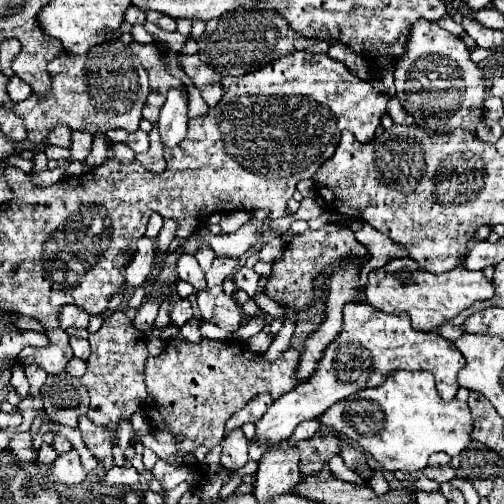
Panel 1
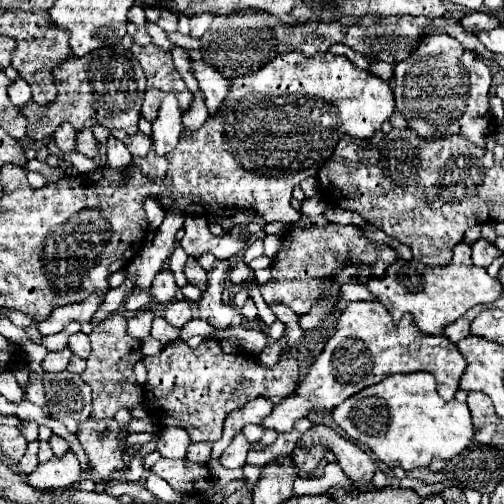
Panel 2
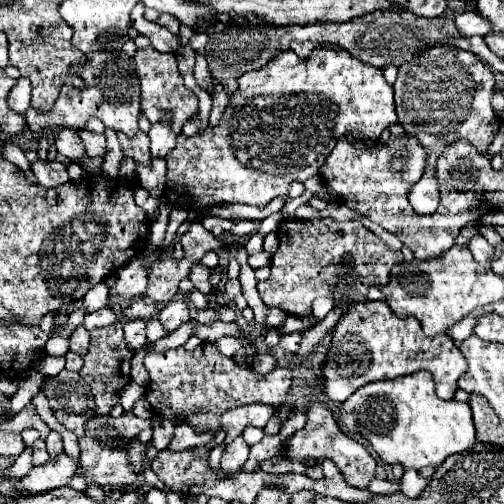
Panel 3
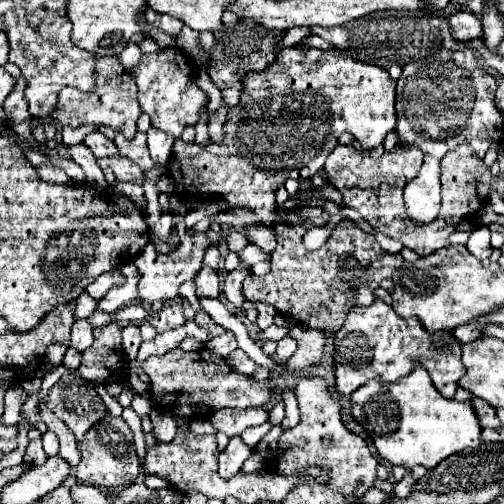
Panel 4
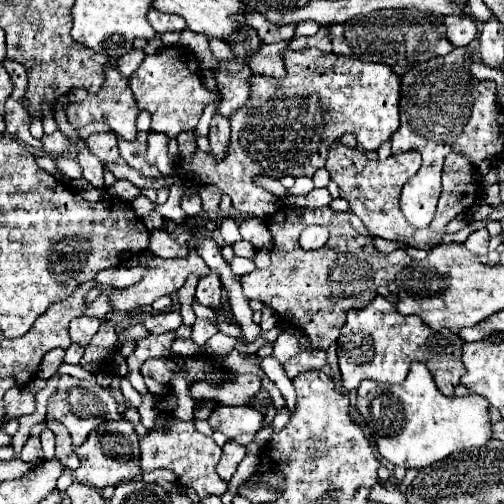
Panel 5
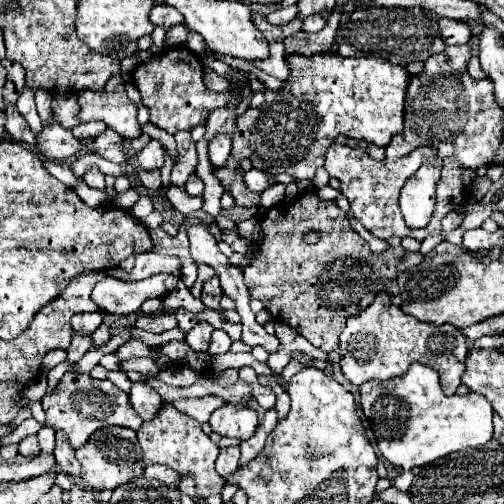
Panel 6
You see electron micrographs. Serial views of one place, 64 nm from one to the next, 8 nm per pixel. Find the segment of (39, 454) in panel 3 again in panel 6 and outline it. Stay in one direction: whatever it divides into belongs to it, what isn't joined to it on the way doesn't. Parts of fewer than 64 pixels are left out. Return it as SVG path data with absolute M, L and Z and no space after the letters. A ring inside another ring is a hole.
M26 436L26 438L18 444L18 452L20 452L22 456L36 456L36 454L40 454L40 446L38 446L36 436Z

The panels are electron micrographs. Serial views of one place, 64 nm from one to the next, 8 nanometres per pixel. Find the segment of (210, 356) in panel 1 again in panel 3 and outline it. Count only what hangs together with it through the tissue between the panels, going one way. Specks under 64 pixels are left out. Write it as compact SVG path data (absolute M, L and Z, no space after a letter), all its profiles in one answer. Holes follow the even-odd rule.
M202 342L194 352L174 348L166 350L164 354L146 354L144 366L150 372L146 400L150 402L152 410L174 424L188 424L196 434L218 432L220 416L230 408L252 402L264 402L274 408L284 404L294 382L292 368L276 366L266 376L258 376L252 366L238 366L234 358L220 354L212 342Z

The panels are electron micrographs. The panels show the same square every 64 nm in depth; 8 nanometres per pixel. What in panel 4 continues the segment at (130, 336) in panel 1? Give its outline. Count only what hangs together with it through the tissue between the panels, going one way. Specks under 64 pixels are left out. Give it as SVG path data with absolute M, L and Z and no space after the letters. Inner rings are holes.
M116 322L96 328L92 346L82 354L78 374L94 386L128 382L128 358L122 348L122 332Z

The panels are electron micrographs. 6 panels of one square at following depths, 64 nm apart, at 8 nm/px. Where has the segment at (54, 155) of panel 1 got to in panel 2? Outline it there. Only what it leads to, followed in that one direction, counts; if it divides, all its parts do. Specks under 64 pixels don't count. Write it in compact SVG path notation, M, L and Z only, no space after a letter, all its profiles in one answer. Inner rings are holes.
M53 139L47 145L49 154L55 154L60 159L65 159L76 168L79 174L90 174L99 168L99 165L91 158L80 154L79 152L62 153L56 146Z

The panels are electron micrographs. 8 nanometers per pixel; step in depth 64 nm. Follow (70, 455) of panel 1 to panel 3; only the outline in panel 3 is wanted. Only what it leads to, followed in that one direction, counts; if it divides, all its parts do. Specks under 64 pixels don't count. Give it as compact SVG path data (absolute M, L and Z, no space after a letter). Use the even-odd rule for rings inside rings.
M66 454L50 458L44 466L34 466L28 476L20 478L18 490L44 492L60 486L70 486L70 480L78 474L78 462Z

